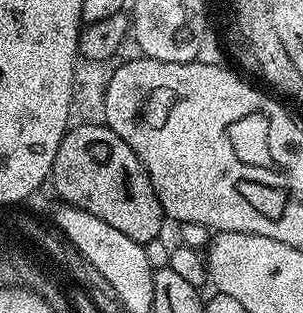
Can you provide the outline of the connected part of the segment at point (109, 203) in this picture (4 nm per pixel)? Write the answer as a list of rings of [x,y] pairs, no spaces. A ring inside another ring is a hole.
[[[82,123],[67,130],[50,170],[54,191],[63,204],[84,209],[124,233],[124,237],[145,245],[163,234],[162,206],[140,157],[123,139],[116,137],[111,127],[98,123]]]

